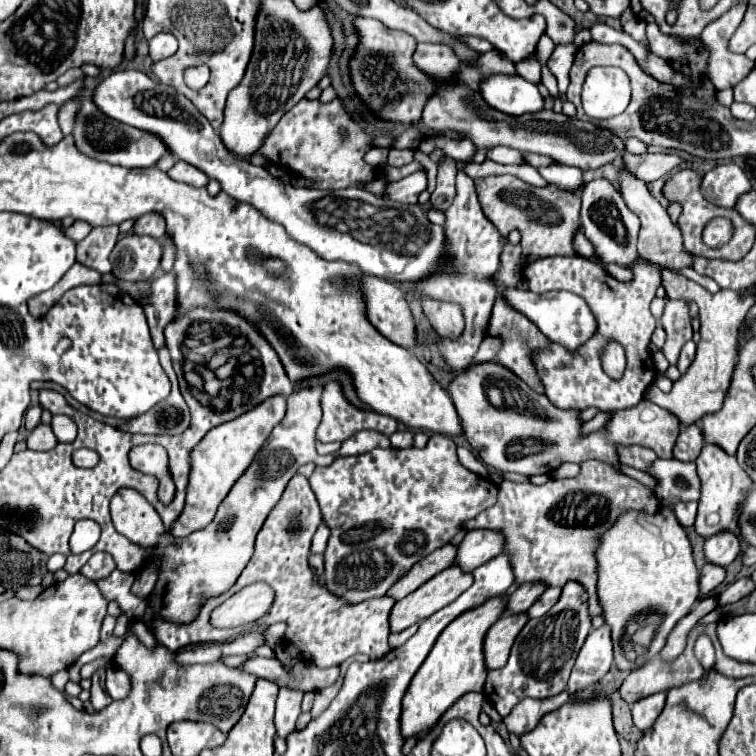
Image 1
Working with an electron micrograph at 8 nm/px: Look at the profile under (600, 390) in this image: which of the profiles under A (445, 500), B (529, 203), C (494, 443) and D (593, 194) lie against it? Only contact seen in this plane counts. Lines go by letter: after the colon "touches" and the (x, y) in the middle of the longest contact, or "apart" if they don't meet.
A: apart
B: touches (553, 255)
C: touches (559, 406)
D: touches (633, 262)

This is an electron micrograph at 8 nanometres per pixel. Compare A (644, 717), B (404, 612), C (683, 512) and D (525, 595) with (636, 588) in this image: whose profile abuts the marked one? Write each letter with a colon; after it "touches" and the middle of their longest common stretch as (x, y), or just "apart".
A: apart
B: apart
C: touches (677, 518)
D: apart

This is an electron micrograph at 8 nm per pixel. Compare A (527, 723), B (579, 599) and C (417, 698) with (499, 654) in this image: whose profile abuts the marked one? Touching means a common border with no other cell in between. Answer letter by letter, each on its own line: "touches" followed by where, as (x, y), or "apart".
A: apart
B: touches (511, 647)
C: touches (484, 641)

